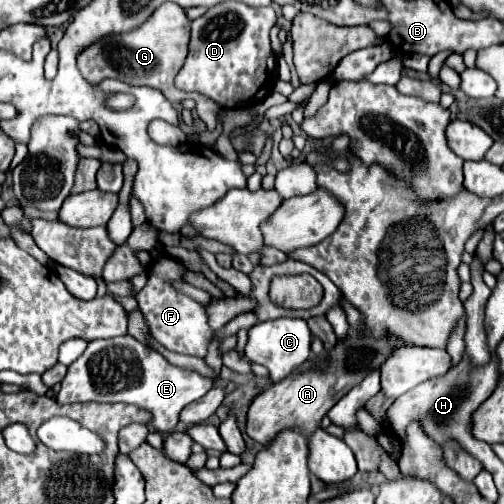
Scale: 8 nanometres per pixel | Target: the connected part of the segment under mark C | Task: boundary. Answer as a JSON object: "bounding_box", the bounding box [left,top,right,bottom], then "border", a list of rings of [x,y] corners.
{"bounding_box":[244,318,312,382],"border":[[[276,318],[276,320],[268,320],[268,322],[258,322],[256,326],[250,328],[248,344],[246,344],[244,352],[250,362],[256,362],[256,364],[262,364],[268,368],[272,382],[280,382],[292,370],[300,368],[310,358],[310,352],[312,352],[310,340],[312,340],[312,332],[310,332],[306,320]]]}

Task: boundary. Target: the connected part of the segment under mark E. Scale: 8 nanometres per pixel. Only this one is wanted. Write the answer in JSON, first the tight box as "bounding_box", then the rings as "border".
{"bounding_box":[56,340,214,432],"border":[[[92,340],[84,354],[68,366],[62,388],[56,396],[58,404],[76,402],[124,402],[146,408],[154,416],[152,428],[158,432],[172,432],[178,424],[178,414],[190,402],[200,400],[214,380],[178,366],[172,366],[160,352],[140,344],[138,340]]]}

